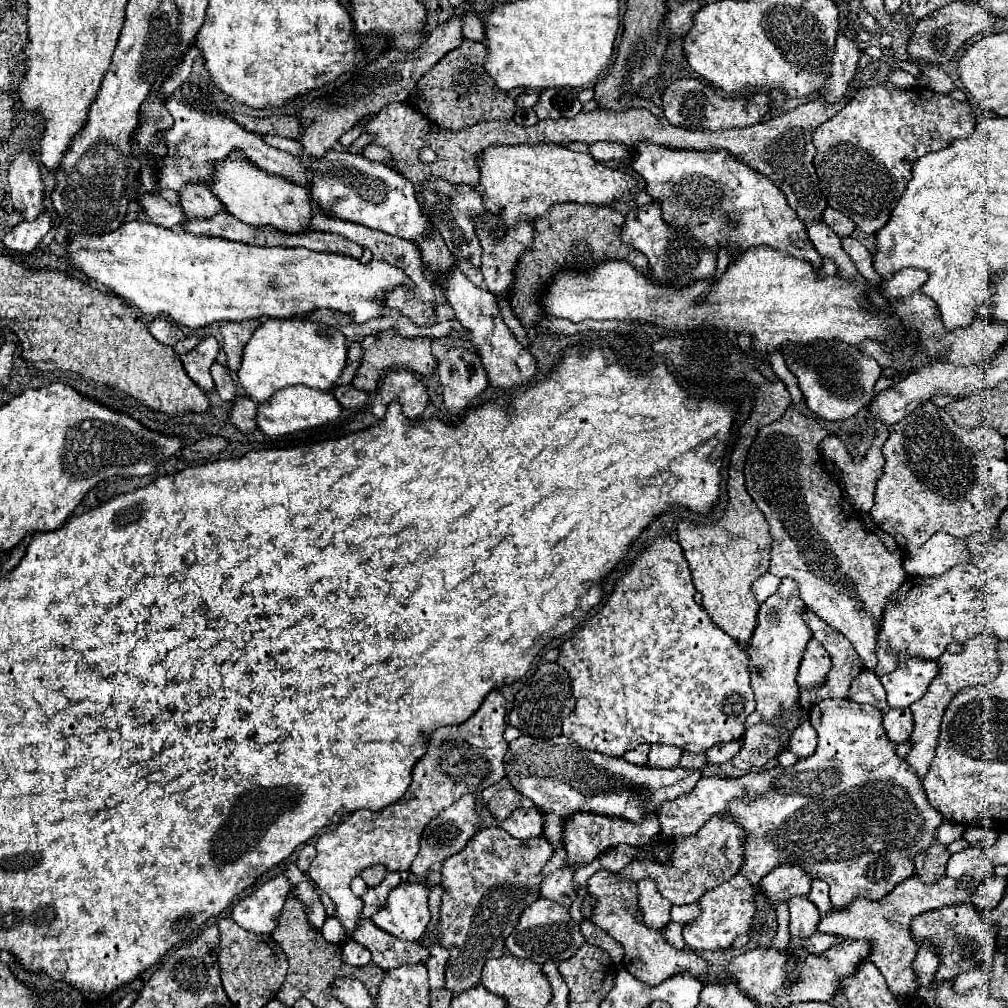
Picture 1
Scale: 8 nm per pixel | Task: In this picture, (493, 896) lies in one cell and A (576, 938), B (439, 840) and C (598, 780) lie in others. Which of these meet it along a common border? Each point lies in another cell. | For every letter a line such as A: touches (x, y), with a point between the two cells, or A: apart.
A: touches (517, 923)
B: touches (461, 849)
C: touches (548, 841)

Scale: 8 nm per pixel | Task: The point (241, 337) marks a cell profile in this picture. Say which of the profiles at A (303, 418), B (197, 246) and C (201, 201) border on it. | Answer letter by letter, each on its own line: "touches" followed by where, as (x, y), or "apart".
A: apart
B: touches (241, 320)
C: apart

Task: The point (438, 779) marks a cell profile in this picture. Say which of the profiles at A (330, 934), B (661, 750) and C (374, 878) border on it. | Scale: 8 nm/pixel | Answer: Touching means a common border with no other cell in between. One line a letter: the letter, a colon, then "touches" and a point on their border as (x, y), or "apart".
A: touches (342, 926)
B: apart
C: touches (374, 864)

